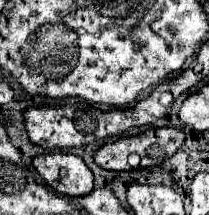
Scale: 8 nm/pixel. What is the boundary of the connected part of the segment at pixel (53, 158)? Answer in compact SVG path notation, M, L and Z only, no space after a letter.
M41 154L33 158L39 176L63 196L85 196L93 190L93 174L75 154Z

